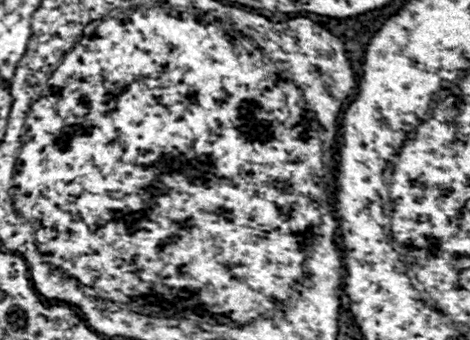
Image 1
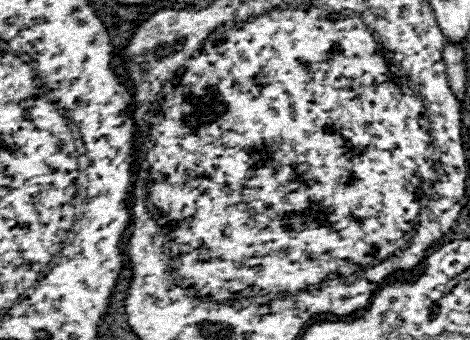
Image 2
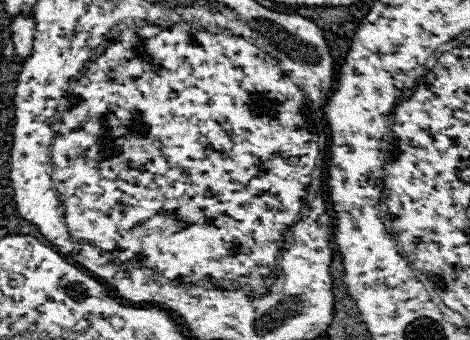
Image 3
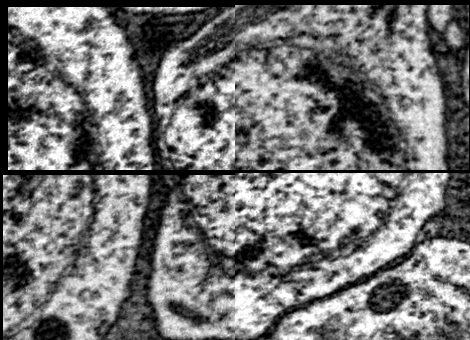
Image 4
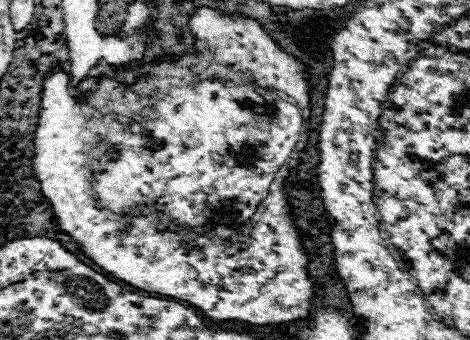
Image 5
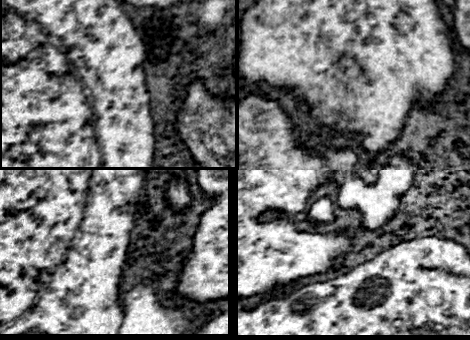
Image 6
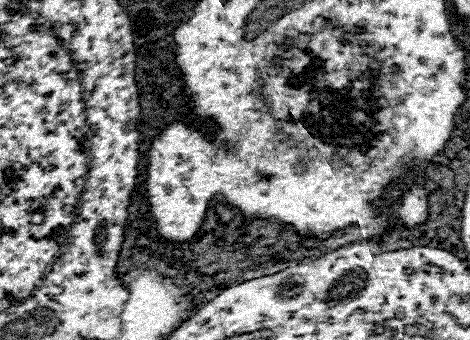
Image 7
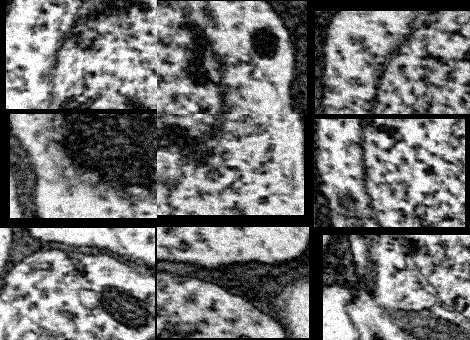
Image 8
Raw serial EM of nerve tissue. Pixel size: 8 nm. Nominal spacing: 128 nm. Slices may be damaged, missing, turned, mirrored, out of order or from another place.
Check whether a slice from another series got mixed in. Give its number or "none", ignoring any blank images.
none

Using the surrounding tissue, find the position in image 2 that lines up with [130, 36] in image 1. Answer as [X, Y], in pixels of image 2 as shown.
[335, 27]

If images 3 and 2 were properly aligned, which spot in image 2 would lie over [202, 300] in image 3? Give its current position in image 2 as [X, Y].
[267, 300]

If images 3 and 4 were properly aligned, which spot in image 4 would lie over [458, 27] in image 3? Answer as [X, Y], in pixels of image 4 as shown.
[19, 33]

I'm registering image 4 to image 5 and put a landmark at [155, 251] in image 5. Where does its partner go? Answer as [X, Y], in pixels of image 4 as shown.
[314, 254]

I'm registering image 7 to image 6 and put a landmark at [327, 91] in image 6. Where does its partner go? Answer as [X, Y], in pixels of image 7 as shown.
[322, 89]

